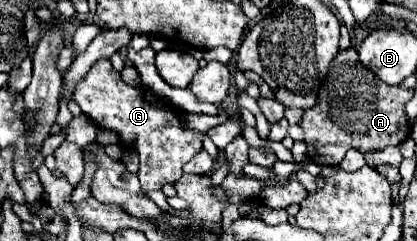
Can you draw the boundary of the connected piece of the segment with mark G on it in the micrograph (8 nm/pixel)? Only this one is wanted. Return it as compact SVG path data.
M110 59L94 63L86 79L76 85L74 99L86 117L90 117L98 127L118 133L122 147L138 153L140 169L136 175L142 185L142 195L158 191L166 183L176 183L184 175L184 163L202 151L202 133L186 127L180 113L150 93L150 89L142 85L126 85L120 79L120 73L112 67Z

